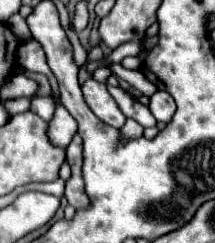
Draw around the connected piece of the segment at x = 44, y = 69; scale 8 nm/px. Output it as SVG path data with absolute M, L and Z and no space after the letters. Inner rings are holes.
M22 44L20 50L18 50L18 64L22 64L30 72L42 72L42 74L46 74L50 81L54 97L60 98L58 83L50 66L48 66L48 62L46 62L44 50L24 50L24 44Z

